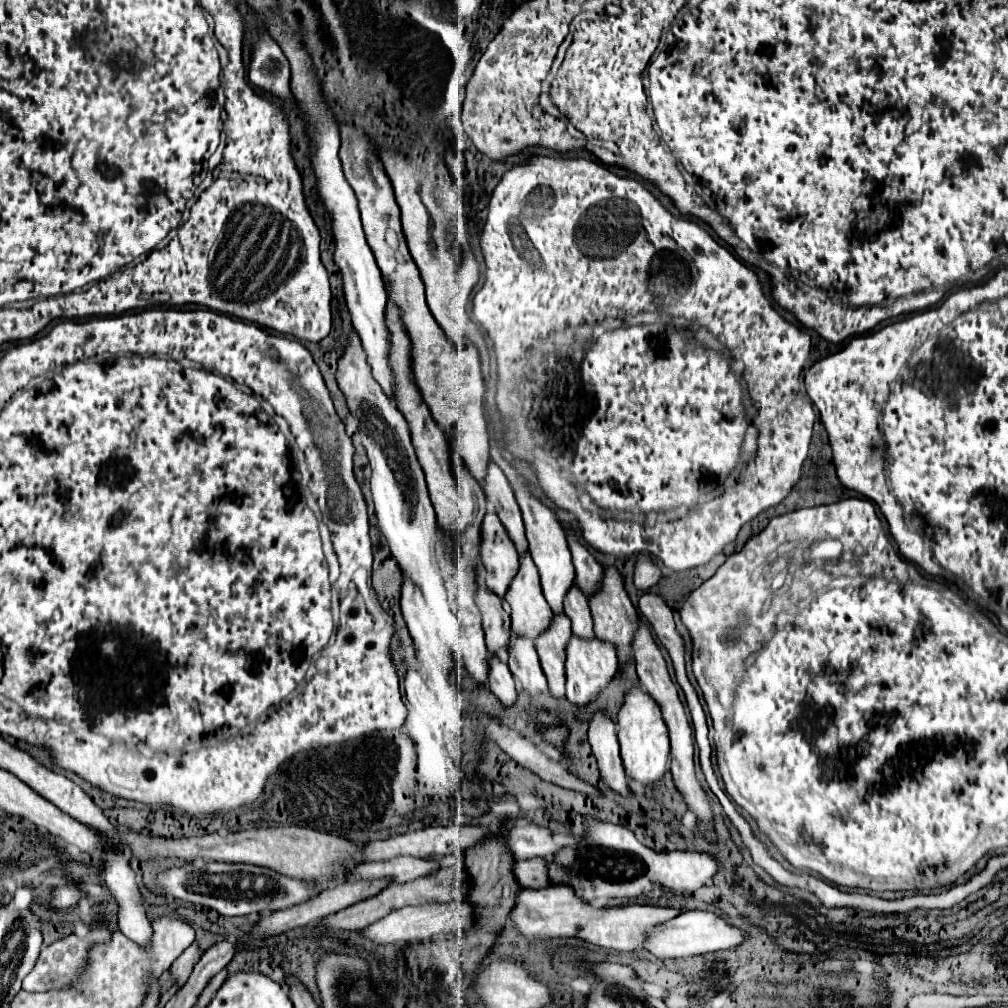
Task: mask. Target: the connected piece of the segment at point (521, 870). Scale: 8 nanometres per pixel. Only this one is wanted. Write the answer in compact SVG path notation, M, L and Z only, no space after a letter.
M547 858L519 860L515 864L515 876L517 876L521 886L547 888L547 886L551 886L551 880L549 880L549 860Z

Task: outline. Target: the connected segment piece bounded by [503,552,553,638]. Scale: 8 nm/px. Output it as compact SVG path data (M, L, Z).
M529 552L519 558L519 570L511 580L503 600L511 606L513 632L537 638L537 634L549 626L553 616L551 606L541 592L539 574Z

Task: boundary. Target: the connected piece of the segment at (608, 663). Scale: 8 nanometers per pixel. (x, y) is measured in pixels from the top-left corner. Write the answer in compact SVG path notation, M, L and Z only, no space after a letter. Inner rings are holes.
M571 634L569 644L565 648L567 660L565 660L565 676L567 676L567 698L573 704L587 704L599 696L599 692L613 680L617 672L617 650L611 642L599 640L597 636L585 640L575 634Z

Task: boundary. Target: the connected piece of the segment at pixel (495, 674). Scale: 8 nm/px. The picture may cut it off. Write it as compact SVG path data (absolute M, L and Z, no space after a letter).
M491 654L487 658L487 662L489 662L489 686L491 686L491 690L495 692L495 696L499 696L503 706L511 706L517 700L517 692L515 692L515 682L513 682L513 676L509 672L507 662L495 654Z

